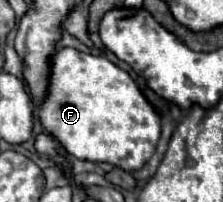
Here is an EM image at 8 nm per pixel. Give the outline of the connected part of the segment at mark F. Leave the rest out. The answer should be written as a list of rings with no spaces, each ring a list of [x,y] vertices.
[[[59,48],[51,58],[51,84],[39,110],[39,120],[71,156],[91,162],[109,162],[125,172],[141,170],[155,154],[161,136],[159,112],[147,102],[127,72],[109,62],[105,56],[93,56],[73,48]]]

